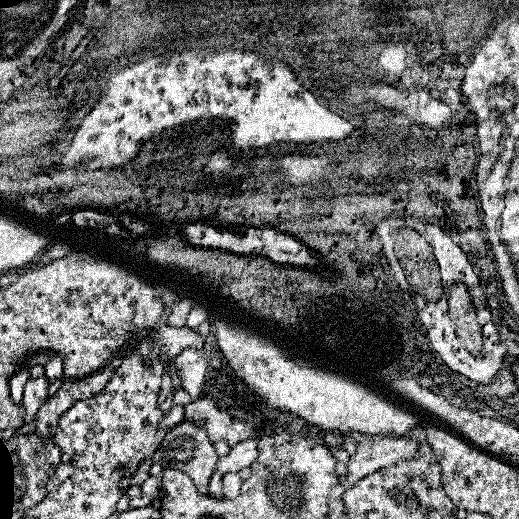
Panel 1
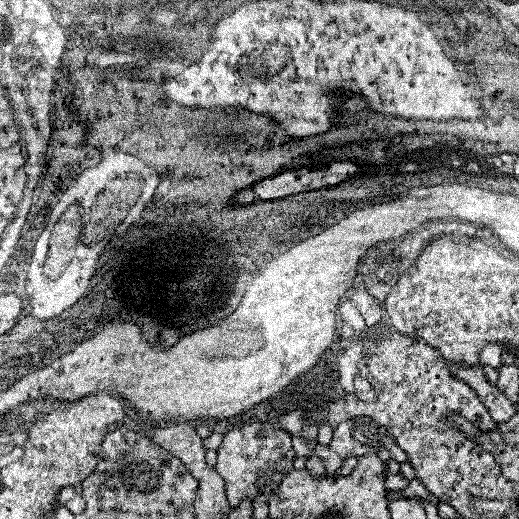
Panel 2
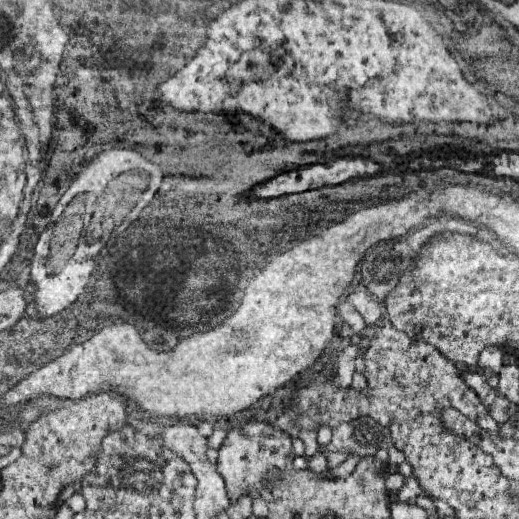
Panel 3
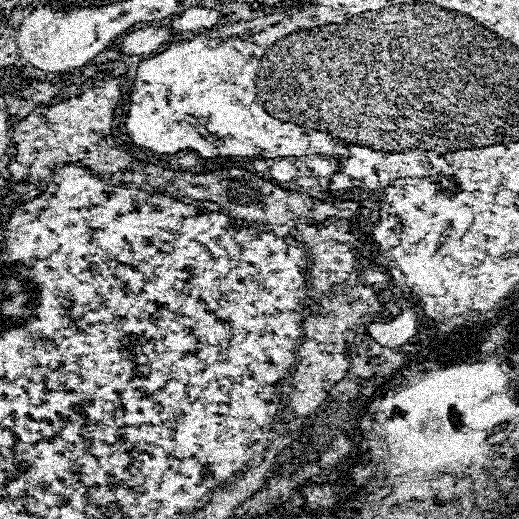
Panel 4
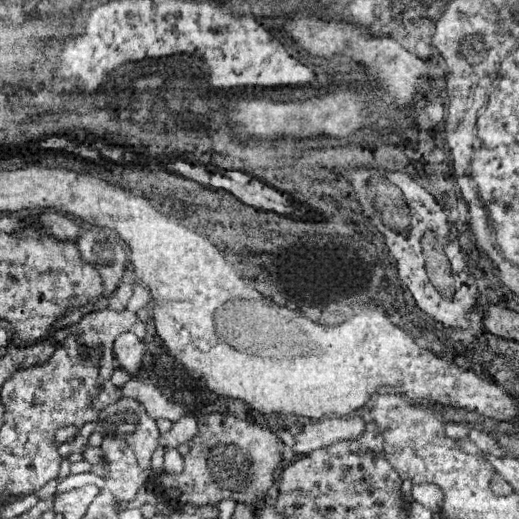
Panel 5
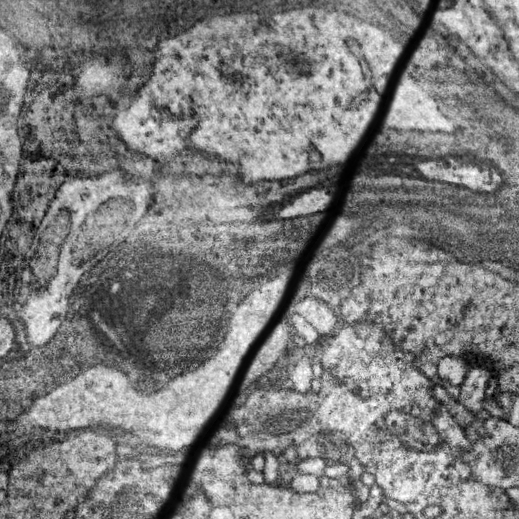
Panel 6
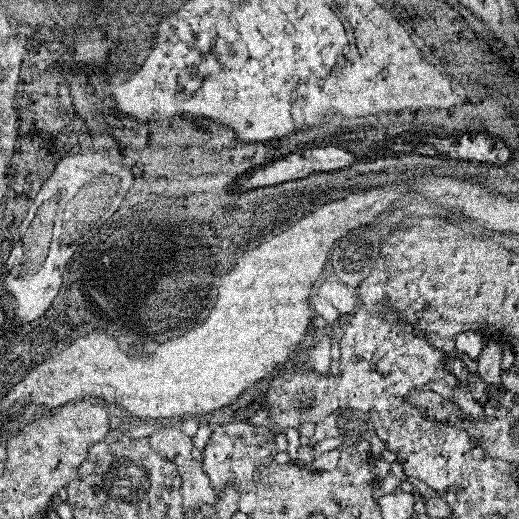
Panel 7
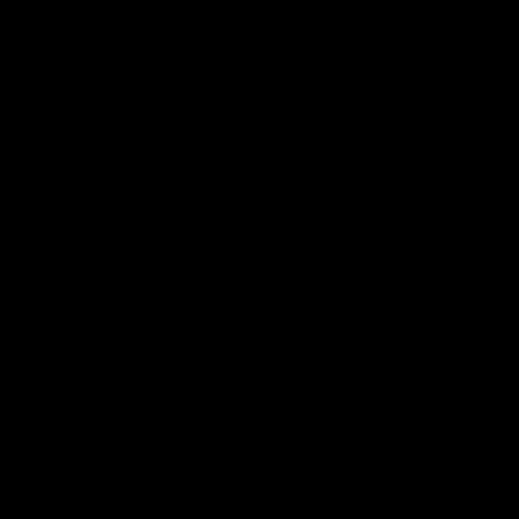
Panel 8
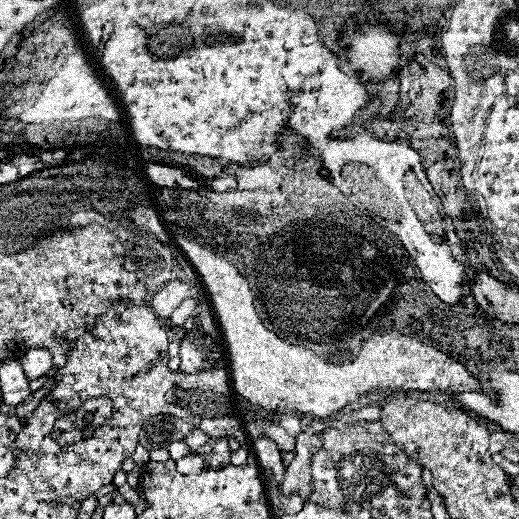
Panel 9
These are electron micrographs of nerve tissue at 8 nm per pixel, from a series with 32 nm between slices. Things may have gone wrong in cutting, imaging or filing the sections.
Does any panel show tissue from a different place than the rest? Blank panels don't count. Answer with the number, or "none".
4

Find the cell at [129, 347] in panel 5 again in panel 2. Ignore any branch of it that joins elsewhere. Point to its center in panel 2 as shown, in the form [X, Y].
[349, 363]

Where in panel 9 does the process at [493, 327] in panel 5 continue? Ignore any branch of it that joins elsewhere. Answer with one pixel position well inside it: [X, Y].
[503, 304]

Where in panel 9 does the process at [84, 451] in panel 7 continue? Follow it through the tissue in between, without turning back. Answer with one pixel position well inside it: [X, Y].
[477, 494]

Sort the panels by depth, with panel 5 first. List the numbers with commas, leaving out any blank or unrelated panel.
5, 1, 2, 3, 7, 6, 9

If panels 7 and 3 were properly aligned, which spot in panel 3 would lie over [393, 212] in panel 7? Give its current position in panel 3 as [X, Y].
[425, 225]

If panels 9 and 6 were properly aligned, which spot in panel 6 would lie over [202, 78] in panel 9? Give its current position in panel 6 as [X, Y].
[266, 100]

